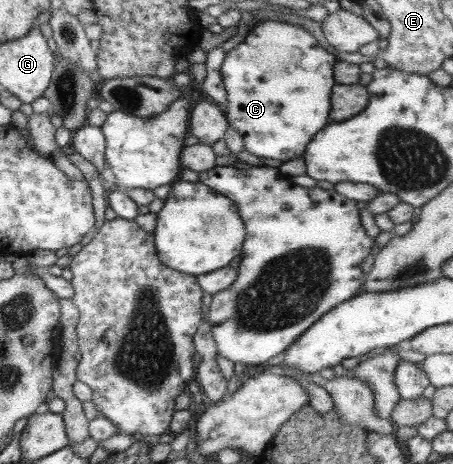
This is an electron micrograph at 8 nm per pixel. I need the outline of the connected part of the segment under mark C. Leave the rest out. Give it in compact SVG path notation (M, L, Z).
M266 20L264 24L266 26L254 26L245 41L225 52L225 59L221 64L221 79L228 103L223 105L223 109L229 126L242 135L244 148L248 152L259 158L288 162L302 156L314 134L330 123L331 94L337 83L333 70L338 60L302 27L272 24L270 20Z

